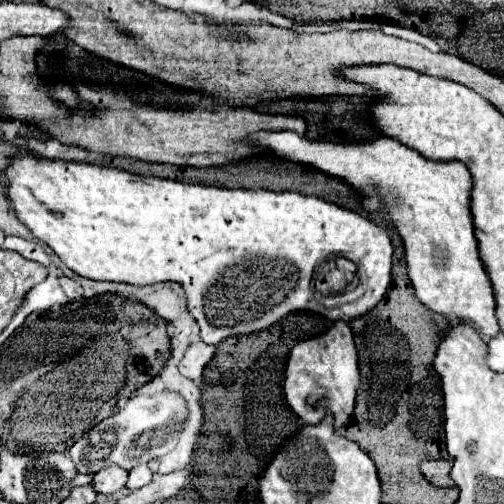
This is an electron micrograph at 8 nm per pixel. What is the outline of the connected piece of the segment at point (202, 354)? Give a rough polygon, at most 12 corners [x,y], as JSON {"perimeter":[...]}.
{"perimeter":[[205,342],[185,350],[179,372],[199,384],[215,346]]}

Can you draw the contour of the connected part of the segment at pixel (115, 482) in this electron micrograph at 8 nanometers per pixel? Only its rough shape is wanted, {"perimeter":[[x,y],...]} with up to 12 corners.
{"perimeter":[[119,466],[103,468],[93,476],[97,494],[119,492],[129,472]]}

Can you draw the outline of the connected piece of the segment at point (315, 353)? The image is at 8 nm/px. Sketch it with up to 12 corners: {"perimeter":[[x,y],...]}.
{"perimeter":[[335,322],[291,348],[283,392],[341,428],[361,382],[353,332]]}

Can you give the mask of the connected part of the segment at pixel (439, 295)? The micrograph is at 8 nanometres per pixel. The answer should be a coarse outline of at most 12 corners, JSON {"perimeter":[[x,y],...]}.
{"perimeter":[[393,138],[251,144],[339,178],[405,248],[415,296],[497,336],[465,164]]}

